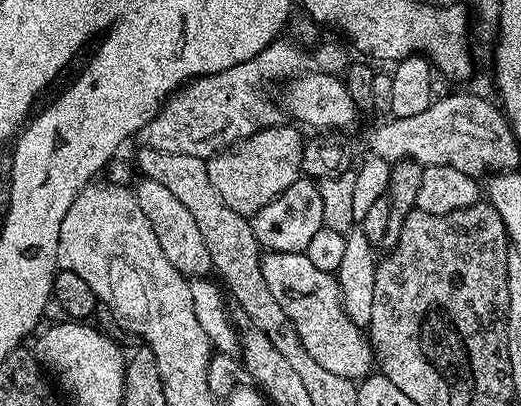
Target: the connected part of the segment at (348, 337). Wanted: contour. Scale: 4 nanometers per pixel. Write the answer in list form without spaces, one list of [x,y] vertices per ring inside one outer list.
[[[266,251],[262,256],[262,272],[264,281],[268,281],[268,289],[272,289],[272,297],[276,297],[280,309],[288,313],[288,321],[292,321],[312,361],[336,373],[336,377],[345,379],[361,381],[371,374],[376,360],[367,332],[348,317],[338,280],[331,272],[316,269],[316,265],[312,265],[312,261],[308,261],[308,257],[300,251]]]

